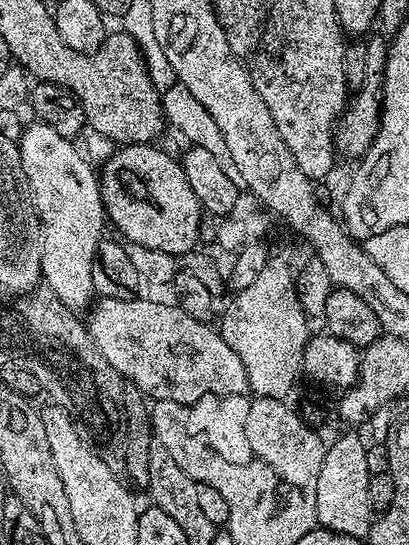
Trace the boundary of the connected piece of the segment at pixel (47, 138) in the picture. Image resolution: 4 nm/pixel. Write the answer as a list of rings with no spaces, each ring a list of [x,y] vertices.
[[[45,121],[33,122],[23,126],[18,144],[29,196],[41,224],[41,278],[64,306],[80,311],[94,299],[94,251],[103,240],[104,225],[106,229],[99,178],[93,162],[69,138],[58,135]]]

